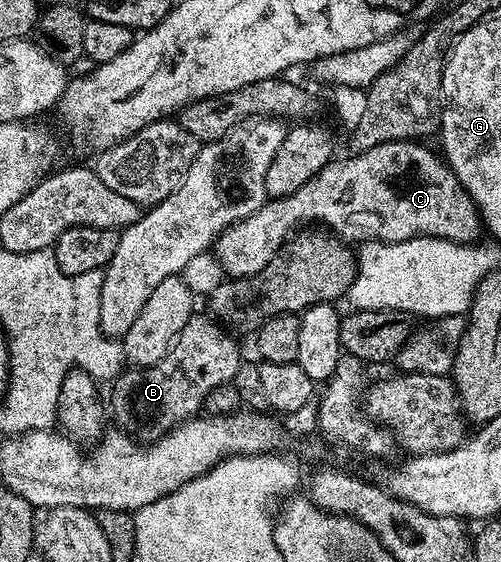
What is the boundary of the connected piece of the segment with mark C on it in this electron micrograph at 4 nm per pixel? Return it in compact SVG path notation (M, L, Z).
M400 139L375 145L349 158L334 158L323 165L323 169L319 169L319 173L315 173L315 177L311 177L311 181L307 181L303 189L295 189L295 193L287 197L269 199L259 209L255 209L251 217L231 225L217 238L215 256L221 264L222 272L233 279L248 279L259 273L259 269L263 269L263 265L267 265L271 257L275 257L277 250L289 242L294 232L306 225L320 225L350 245L402 243L420 235L449 239L452 243L473 243L480 240L477 238L481 231L483 235L483 224L473 198L463 189L444 158L436 150L433 152L423 144L424 142L412 139Z

